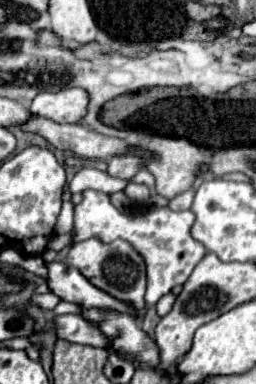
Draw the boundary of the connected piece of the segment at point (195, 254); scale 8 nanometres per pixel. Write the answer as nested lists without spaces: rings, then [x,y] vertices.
[[[86,190],[80,204],[74,208],[74,240],[82,242],[92,236],[98,236],[102,242],[112,242],[116,238],[128,240],[146,260],[148,270],[148,290],[146,298],[148,306],[154,306],[162,296],[172,292],[176,286],[182,286],[196,264],[204,258],[206,248],[192,238],[192,224],[194,224],[194,212],[182,210],[174,212],[168,206],[166,208],[144,208],[142,214],[124,216],[108,198],[104,192]]]

